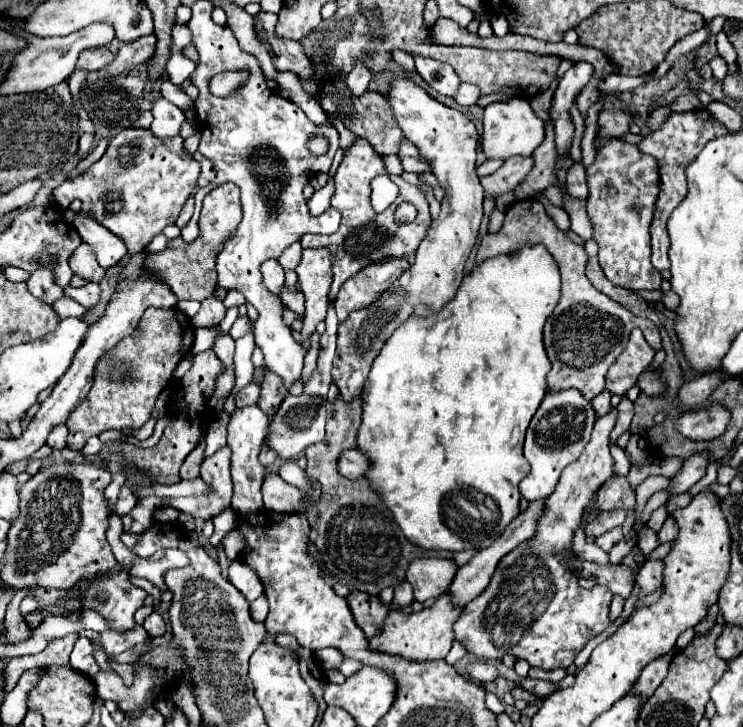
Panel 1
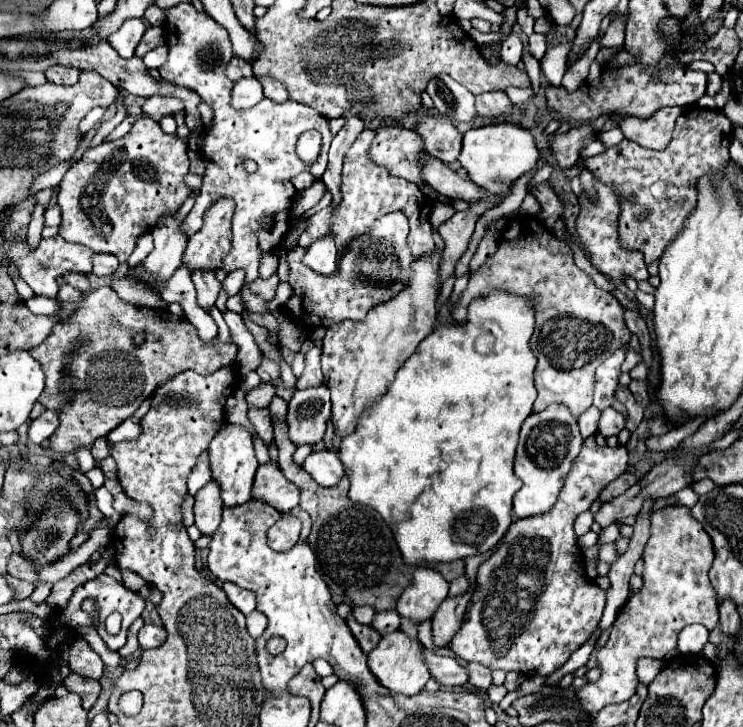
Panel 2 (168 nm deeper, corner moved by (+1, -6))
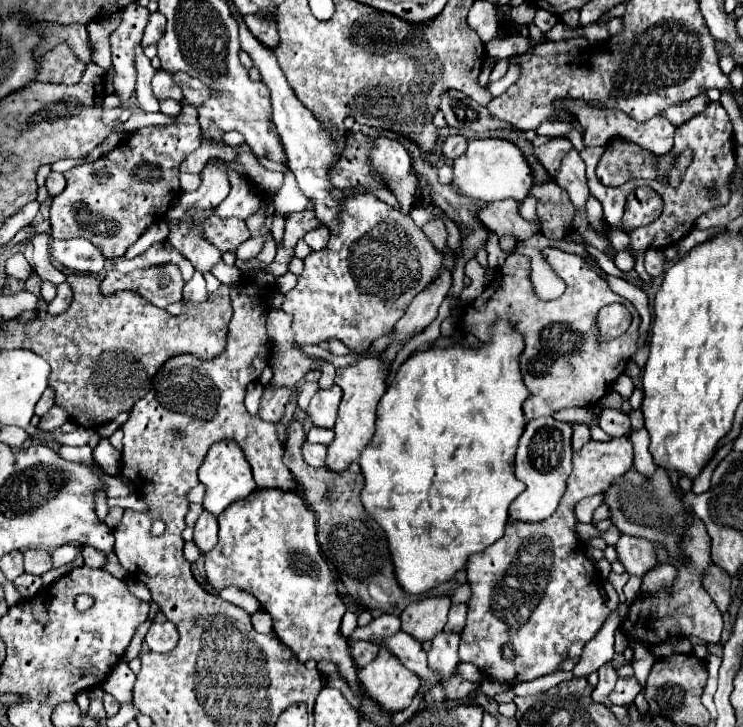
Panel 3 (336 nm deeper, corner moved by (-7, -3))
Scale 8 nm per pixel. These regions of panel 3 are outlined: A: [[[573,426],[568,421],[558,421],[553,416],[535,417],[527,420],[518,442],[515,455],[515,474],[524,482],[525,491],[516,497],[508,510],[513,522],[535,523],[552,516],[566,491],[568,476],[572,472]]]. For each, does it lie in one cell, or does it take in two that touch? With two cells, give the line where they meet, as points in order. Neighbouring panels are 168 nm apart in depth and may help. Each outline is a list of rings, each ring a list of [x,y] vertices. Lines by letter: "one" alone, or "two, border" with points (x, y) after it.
A: one

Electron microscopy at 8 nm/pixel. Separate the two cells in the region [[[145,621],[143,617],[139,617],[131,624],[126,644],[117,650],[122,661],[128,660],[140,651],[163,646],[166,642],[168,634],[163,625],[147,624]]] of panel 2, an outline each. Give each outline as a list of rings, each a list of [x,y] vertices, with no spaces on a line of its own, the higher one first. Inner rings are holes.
[[[139,617],[134,621],[134,623],[131,624],[129,632],[127,634],[127,642],[124,644],[120,650],[117,650],[118,654],[120,654],[120,657],[122,661],[128,660],[130,657],[135,656],[140,652],[139,649],[139,640],[138,640],[138,633],[139,630],[145,626],[146,619],[143,617]]]
[[[145,623],[138,633],[140,651],[158,648],[163,646],[168,637],[167,630],[163,625],[155,625],[153,623]]]

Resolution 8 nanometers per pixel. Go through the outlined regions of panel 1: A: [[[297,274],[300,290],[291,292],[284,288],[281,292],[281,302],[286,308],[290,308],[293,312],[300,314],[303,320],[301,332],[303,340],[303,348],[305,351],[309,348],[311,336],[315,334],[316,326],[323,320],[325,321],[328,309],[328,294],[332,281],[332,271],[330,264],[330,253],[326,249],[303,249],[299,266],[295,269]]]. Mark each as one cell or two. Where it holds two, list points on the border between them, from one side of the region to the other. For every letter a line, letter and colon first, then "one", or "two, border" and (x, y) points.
A: two, border (299, 291), (304, 296), (305, 310), (302, 317)

